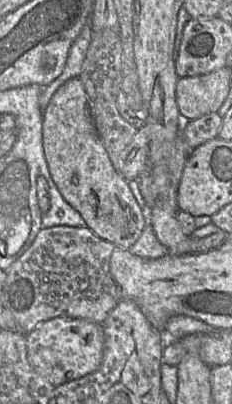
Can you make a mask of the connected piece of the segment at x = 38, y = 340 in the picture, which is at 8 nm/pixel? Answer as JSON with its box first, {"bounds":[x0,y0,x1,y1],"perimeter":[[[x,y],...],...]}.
{"bounds":[26,317,104,387],"perimeter":[[[70,317],[47,320],[26,335],[29,364],[33,370],[57,387],[98,369],[104,349],[102,323]]]}

